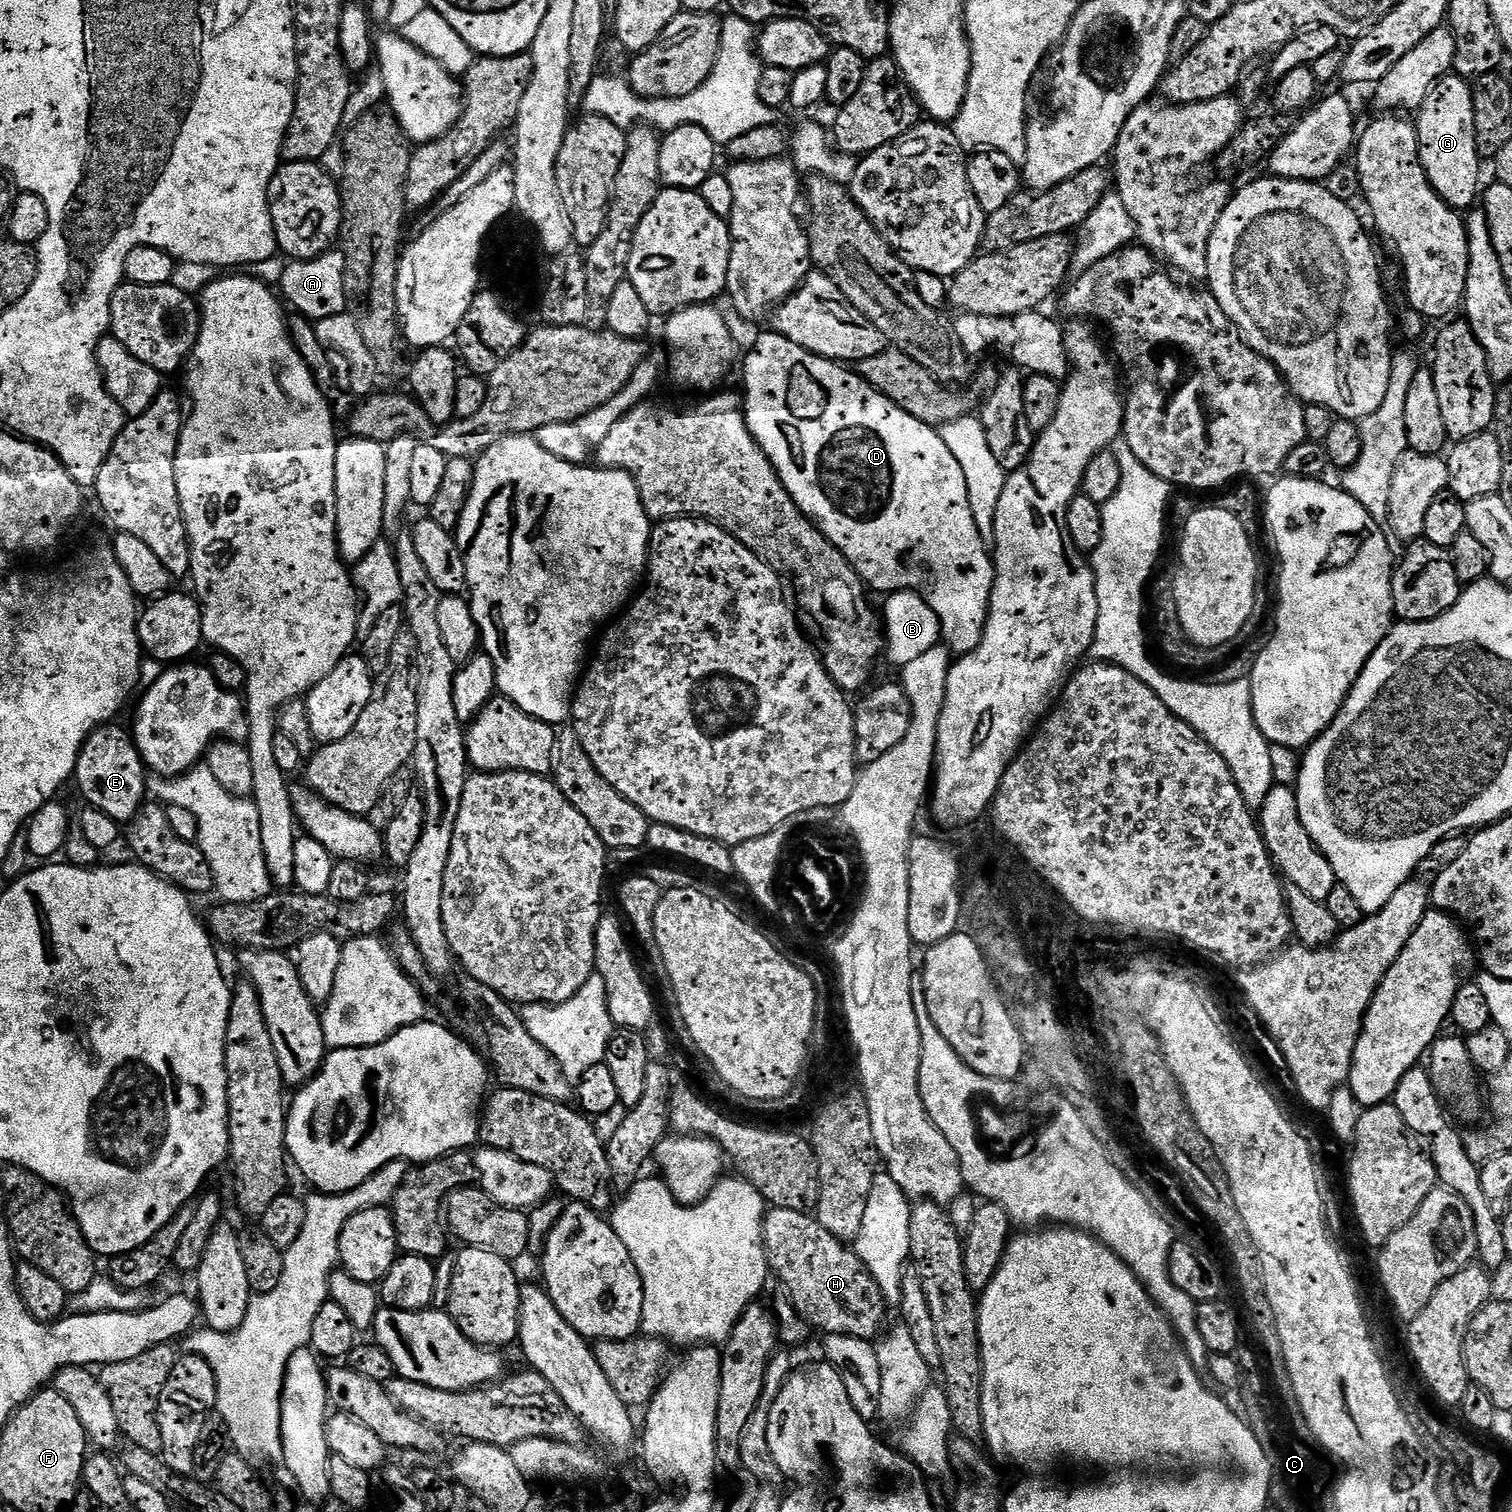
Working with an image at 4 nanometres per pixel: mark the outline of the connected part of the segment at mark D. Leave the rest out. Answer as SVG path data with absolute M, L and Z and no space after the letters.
M775 330L767 331L753 342L752 349L744 360L742 399L744 417L750 434L756 439L760 449L770 458L776 473L780 475L782 486L786 486L790 498L794 498L798 510L802 510L804 516L809 516L822 535L852 563L852 569L860 575L860 579L869 589L877 588L878 591L884 592L883 594L904 589L920 593L940 619L940 635L948 651L952 654L973 652L980 645L986 626L988 607L992 601L992 583L996 577L996 565L990 555L989 545L988 548L984 545L987 544L986 537L975 524L974 513L967 496L966 477L958 459L951 454L949 447L943 442L939 431L933 425L918 422L918 418L906 414L906 410L890 402L890 398L886 398L878 390L869 388L863 383L855 371L847 372L844 369L847 367L843 363L816 356L813 352L802 350L802 346L794 346L794 342L790 342Z

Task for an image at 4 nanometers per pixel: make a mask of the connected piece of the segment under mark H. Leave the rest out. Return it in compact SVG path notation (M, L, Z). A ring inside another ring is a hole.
M769 1207L764 1214L763 1245L771 1275L784 1283L788 1299L813 1329L872 1338L883 1326L886 1303L878 1282L855 1251L826 1230L815 1215Z

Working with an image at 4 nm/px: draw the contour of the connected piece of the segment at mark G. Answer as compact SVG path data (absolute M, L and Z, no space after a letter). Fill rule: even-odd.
M1449 74L1440 79L1436 87L1431 88L1424 104L1418 110L1420 120L1415 121L1416 133L1420 136L1420 161L1424 164L1424 173L1428 181L1434 186L1437 194L1444 199L1451 208L1468 210L1477 203L1482 192L1480 184L1480 163L1482 157L1476 145L1476 127L1474 126L1474 102L1469 81L1463 76Z

